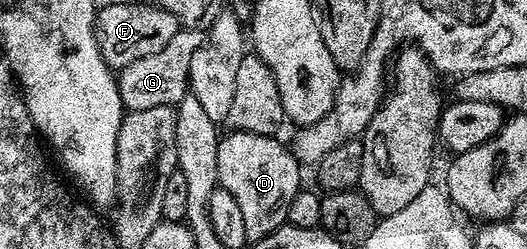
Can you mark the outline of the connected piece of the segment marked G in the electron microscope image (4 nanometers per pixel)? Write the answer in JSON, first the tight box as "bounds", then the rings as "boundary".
{"bounds":[118,29,202,111],"boundary":[[[181,29],[170,37],[170,41],[158,53],[150,53],[150,57],[138,57],[138,61],[130,61],[130,65],[119,68],[118,84],[120,100],[128,111],[141,111],[155,107],[172,107],[180,102],[186,94],[188,74],[190,73],[190,57],[200,47],[202,35],[196,29]]]}

